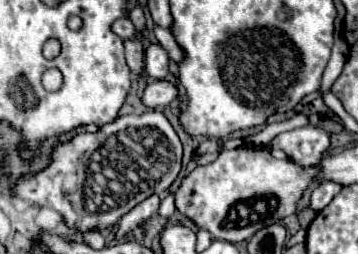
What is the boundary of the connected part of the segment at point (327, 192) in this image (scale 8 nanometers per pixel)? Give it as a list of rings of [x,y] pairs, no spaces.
[[[320,184],[320,186],[312,192],[310,208],[316,210],[316,212],[324,210],[324,208],[332,202],[332,198],[338,194],[338,190],[342,190],[340,184]]]

